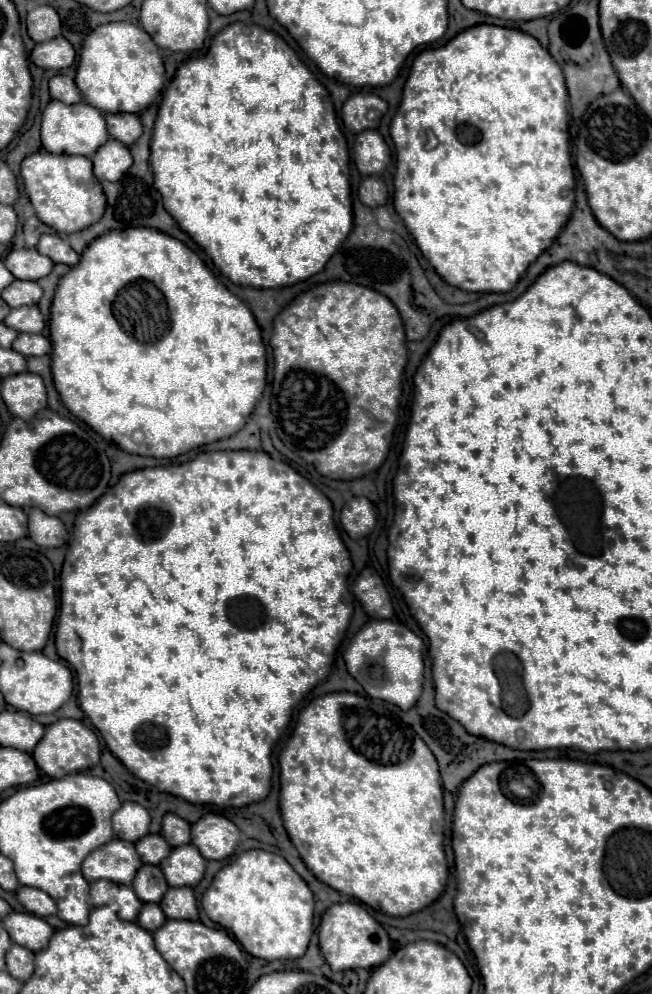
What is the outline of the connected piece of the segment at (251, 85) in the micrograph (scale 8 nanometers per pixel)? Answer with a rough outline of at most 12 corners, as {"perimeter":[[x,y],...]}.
{"perimeter":[[234,23],[164,91],[154,187],[232,283],[352,229],[322,83]]}

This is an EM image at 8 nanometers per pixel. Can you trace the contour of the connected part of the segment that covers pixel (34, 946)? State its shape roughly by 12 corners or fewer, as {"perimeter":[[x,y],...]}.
{"perimeter":[[10,913],[2,925],[14,943],[44,949],[54,929],[32,913]]}

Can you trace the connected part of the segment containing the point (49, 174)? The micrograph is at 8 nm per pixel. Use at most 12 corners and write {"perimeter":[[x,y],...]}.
{"perimeter":[[36,151],[20,175],[42,223],[76,233],[106,195],[82,155]]}

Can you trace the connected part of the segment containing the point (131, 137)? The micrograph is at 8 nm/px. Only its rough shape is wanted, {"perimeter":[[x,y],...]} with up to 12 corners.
{"perimeter":[[106,113],[110,137],[132,145],[142,133],[136,113]]}

